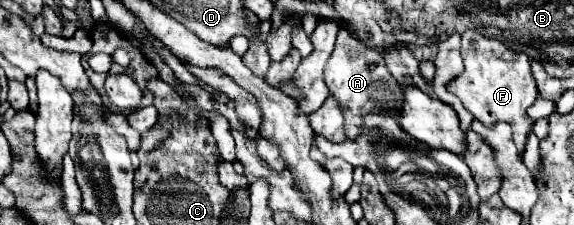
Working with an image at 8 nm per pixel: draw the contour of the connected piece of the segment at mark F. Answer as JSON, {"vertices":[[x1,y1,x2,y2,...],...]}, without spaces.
{"vertices":[[477,30,463,32,461,54,465,70,461,78,449,82,449,92,461,98,463,106,485,126,493,128,495,122,507,122,513,128,513,140,517,144,519,156,523,156,527,136,533,128,533,120,527,116,527,108,539,96,527,54,507,48,495,38,485,38]]}

